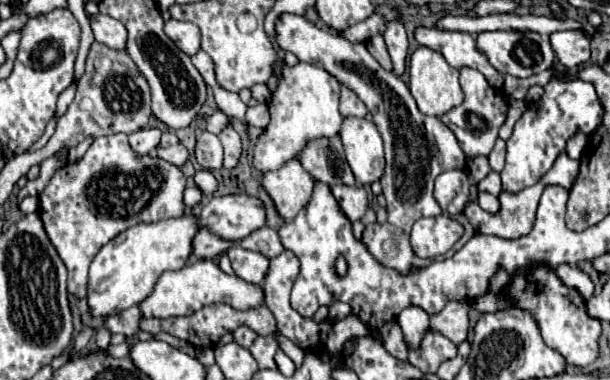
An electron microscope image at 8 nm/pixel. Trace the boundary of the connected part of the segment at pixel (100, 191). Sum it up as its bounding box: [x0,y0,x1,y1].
[38,133,186,299]

